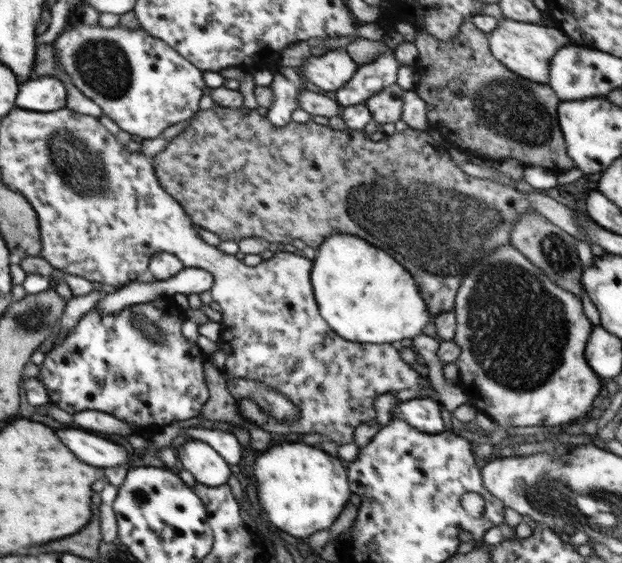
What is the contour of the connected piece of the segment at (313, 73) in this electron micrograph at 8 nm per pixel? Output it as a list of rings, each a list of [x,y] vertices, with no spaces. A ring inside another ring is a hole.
[[[346,48],[331,49],[322,56],[311,56],[309,59],[303,60],[303,62],[306,62],[306,64],[299,68],[302,77],[307,78],[307,81],[326,92],[337,92],[344,88],[345,84],[358,72],[358,65],[349,57]]]

